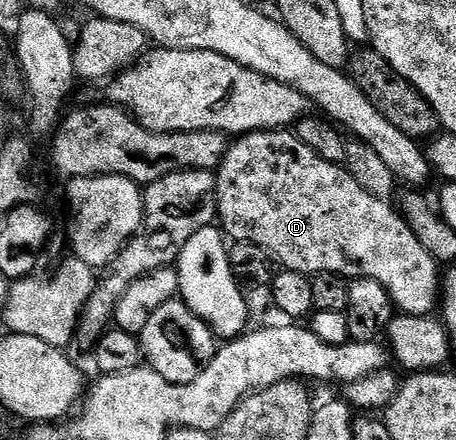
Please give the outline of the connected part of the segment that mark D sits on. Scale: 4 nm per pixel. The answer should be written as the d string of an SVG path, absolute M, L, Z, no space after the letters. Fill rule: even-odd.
M285 129L257 130L251 134L241 135L237 140L229 143L224 160L216 171L216 177L218 180L218 212L216 218L227 239L234 242L256 244L267 250L271 259L279 267L294 270L298 274L313 276L320 272L332 272L347 280L355 278L376 280L376 284L380 284L384 288L384 292L388 292L388 296L394 302L395 311L403 314L430 316L435 313L440 302L439 262L432 256L428 256L428 252L420 245L420 240L416 240L416 236L412 236L412 228L408 228L408 224L402 219L401 213L390 202L384 202L376 196L372 196L372 192L364 192L364 188L360 188L360 184L356 184L356 180L352 180L352 176L347 172L345 165L324 160L319 154L312 152L312 148L308 148L308 144L301 142L297 133Z

